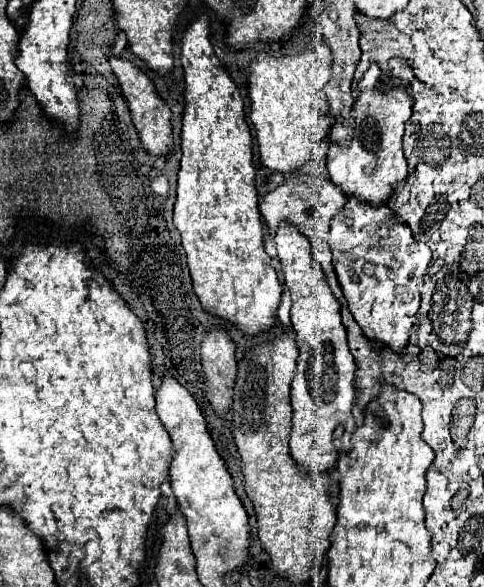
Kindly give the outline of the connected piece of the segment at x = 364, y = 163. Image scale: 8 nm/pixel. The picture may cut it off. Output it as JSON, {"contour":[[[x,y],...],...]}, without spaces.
{"contour":[[[372,65],[360,81],[360,97],[354,105],[354,137],[346,147],[330,145],[328,173],[330,181],[346,195],[368,205],[382,205],[390,199],[396,185],[406,177],[406,159],[402,153],[404,125],[412,115],[412,97],[402,87],[382,91],[382,71]]]}

